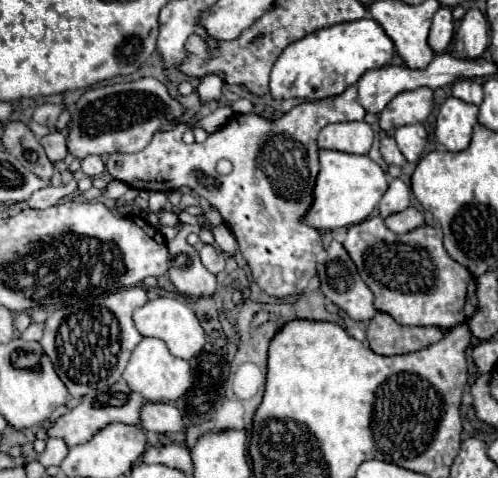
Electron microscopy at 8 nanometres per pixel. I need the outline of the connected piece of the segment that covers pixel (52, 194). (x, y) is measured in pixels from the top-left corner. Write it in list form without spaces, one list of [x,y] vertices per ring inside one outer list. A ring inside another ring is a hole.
[[[71,180],[67,186],[61,186],[61,188],[55,188],[55,186],[47,186],[43,190],[37,190],[31,194],[31,198],[27,200],[27,206],[29,208],[49,208],[49,206],[55,206],[57,202],[61,202],[65,196],[73,194],[77,190],[77,182]]]

